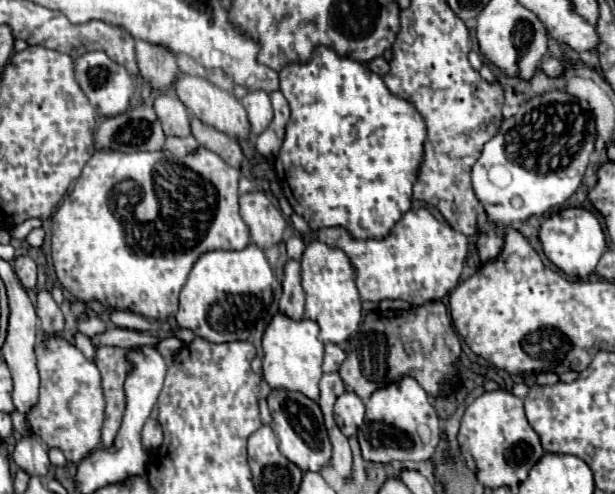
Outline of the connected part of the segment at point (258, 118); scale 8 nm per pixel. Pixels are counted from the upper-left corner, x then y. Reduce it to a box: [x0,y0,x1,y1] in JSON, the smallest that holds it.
[242,92,272,136]

